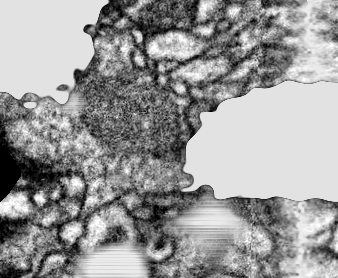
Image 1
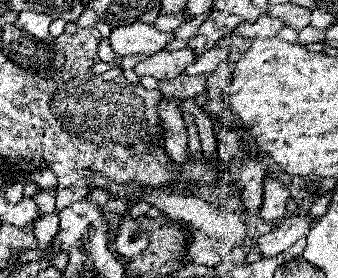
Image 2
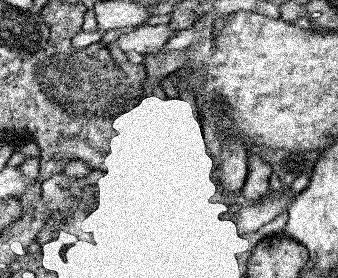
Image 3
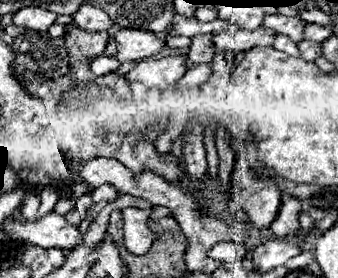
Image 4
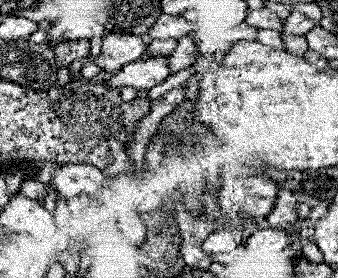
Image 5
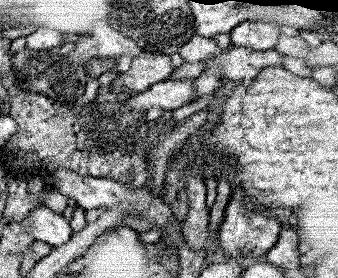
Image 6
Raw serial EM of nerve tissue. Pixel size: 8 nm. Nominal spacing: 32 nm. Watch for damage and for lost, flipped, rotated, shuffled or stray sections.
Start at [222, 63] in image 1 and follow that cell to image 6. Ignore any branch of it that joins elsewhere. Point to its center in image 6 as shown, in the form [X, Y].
[169, 96]

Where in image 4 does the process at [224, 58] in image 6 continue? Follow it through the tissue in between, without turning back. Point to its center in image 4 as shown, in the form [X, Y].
[243, 40]

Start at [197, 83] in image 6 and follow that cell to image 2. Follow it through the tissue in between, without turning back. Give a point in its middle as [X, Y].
[210, 34]

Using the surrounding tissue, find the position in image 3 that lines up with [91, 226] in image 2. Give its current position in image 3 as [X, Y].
[74, 198]

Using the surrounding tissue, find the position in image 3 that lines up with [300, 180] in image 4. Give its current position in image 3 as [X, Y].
[268, 145]

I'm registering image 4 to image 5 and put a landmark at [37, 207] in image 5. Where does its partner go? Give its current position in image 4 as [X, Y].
[71, 224]

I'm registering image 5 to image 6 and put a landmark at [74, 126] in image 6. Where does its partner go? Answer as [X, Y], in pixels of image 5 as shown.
[49, 113]

